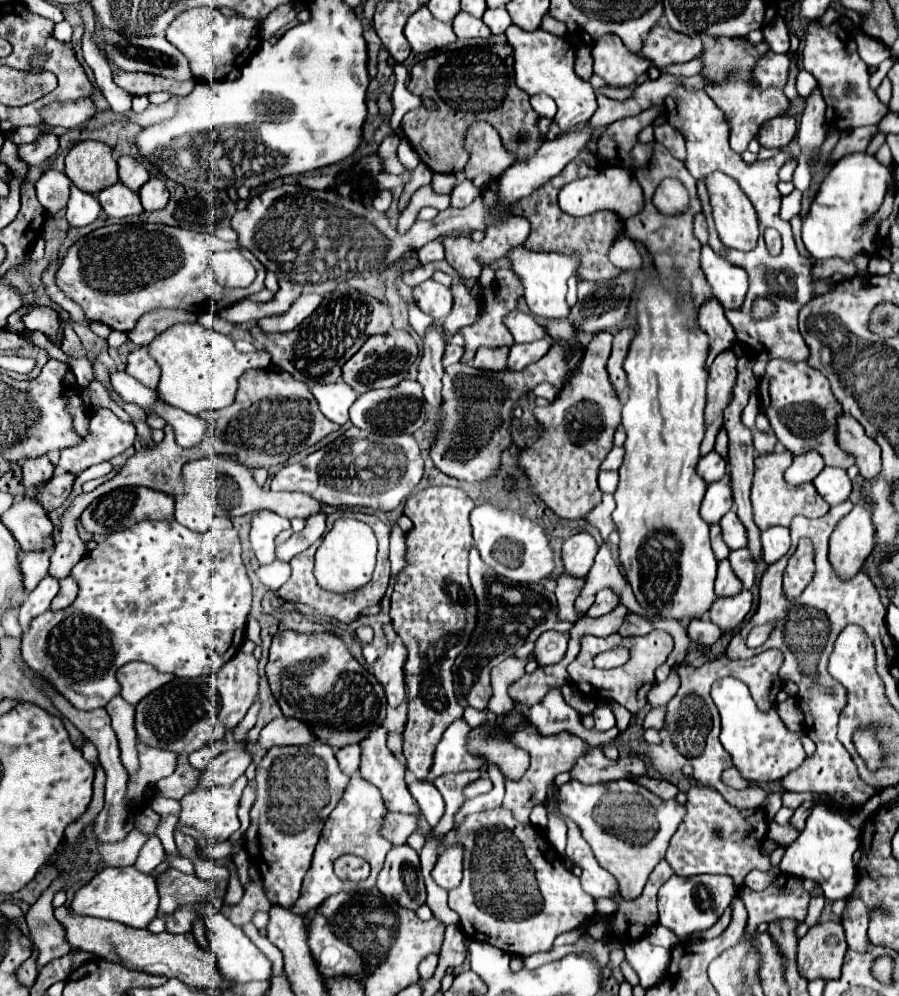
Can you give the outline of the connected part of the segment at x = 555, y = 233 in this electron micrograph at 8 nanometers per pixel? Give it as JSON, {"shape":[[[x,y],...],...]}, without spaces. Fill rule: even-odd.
{"shape":[[[585,149],[583,153],[579,153],[579,157],[575,161],[571,161],[559,173],[559,177],[553,177],[551,181],[547,181],[547,185],[537,189],[531,197],[525,197],[523,201],[517,201],[513,205],[513,209],[511,209],[511,213],[521,215],[521,217],[525,217],[531,223],[531,233],[529,233],[529,237],[525,241],[527,249],[533,249],[533,251],[553,251],[553,253],[579,253],[583,257],[583,265],[579,269],[579,277],[587,279],[587,281],[611,279],[611,277],[621,273],[619,269],[615,269],[607,261],[607,251],[609,251],[617,231],[621,229],[621,223],[619,223],[617,215],[611,213],[611,211],[601,211],[601,213],[587,215],[587,217],[571,217],[571,215],[567,215],[567,213],[563,213],[559,209],[557,193],[559,193],[559,187],[571,183],[573,179],[595,175],[597,171],[599,171],[597,157]]]}

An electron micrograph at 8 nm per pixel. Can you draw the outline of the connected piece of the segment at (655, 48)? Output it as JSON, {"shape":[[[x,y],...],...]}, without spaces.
{"shape":[[[657,25],[643,41],[641,55],[649,59],[659,71],[663,71],[669,65],[687,63],[699,57],[701,51],[703,51],[703,41],[699,37],[687,37],[683,33],[675,33],[673,29]]]}

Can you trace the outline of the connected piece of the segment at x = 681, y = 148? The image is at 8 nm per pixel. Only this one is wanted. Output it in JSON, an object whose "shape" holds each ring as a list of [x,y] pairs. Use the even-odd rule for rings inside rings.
{"shape":[[[657,125],[653,127],[655,129],[655,141],[663,143],[679,161],[685,163],[685,157],[687,157],[687,149],[685,149],[685,141],[683,141],[683,135],[673,129],[671,125]]]}

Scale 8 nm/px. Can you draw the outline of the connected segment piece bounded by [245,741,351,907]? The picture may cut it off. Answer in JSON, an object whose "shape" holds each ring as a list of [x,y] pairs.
{"shape":[[[313,741],[303,747],[277,747],[257,765],[257,801],[251,809],[251,831],[245,831],[247,853],[259,869],[269,901],[289,901],[291,907],[311,867],[313,849],[325,819],[341,801],[351,777],[345,775],[329,745]]]}

